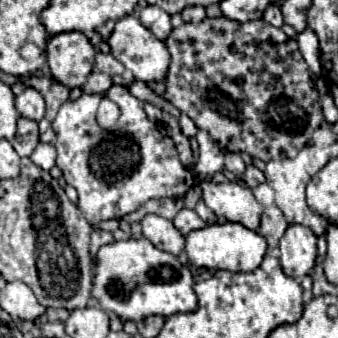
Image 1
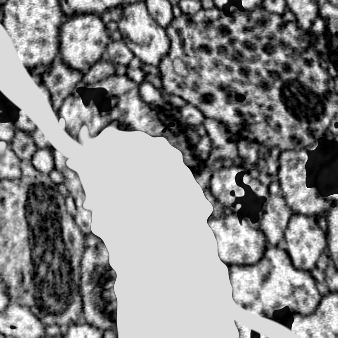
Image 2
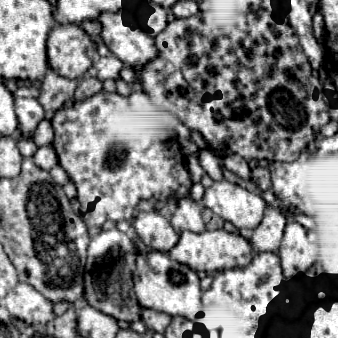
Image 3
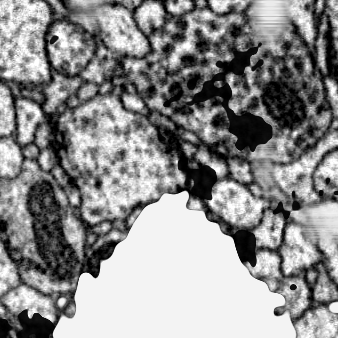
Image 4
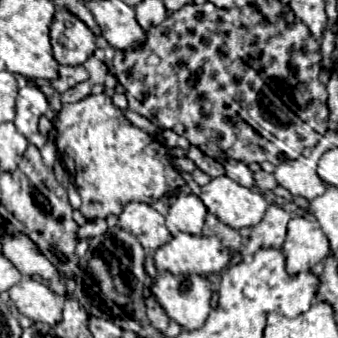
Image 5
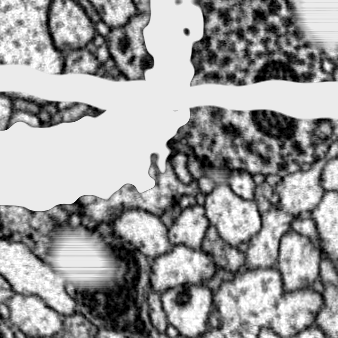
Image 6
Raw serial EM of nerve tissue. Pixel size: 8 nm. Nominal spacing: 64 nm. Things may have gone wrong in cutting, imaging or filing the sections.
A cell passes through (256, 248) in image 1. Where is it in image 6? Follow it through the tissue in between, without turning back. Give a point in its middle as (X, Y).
(183, 266)

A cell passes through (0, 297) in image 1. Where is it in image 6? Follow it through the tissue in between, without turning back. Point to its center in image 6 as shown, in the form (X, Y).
(27, 312)

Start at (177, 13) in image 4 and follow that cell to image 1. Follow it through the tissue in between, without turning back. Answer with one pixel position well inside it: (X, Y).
(192, 15)

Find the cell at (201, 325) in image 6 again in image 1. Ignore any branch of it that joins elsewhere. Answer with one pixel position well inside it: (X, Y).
(133, 280)

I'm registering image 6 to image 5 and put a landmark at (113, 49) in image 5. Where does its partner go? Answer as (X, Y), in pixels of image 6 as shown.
(114, 34)

